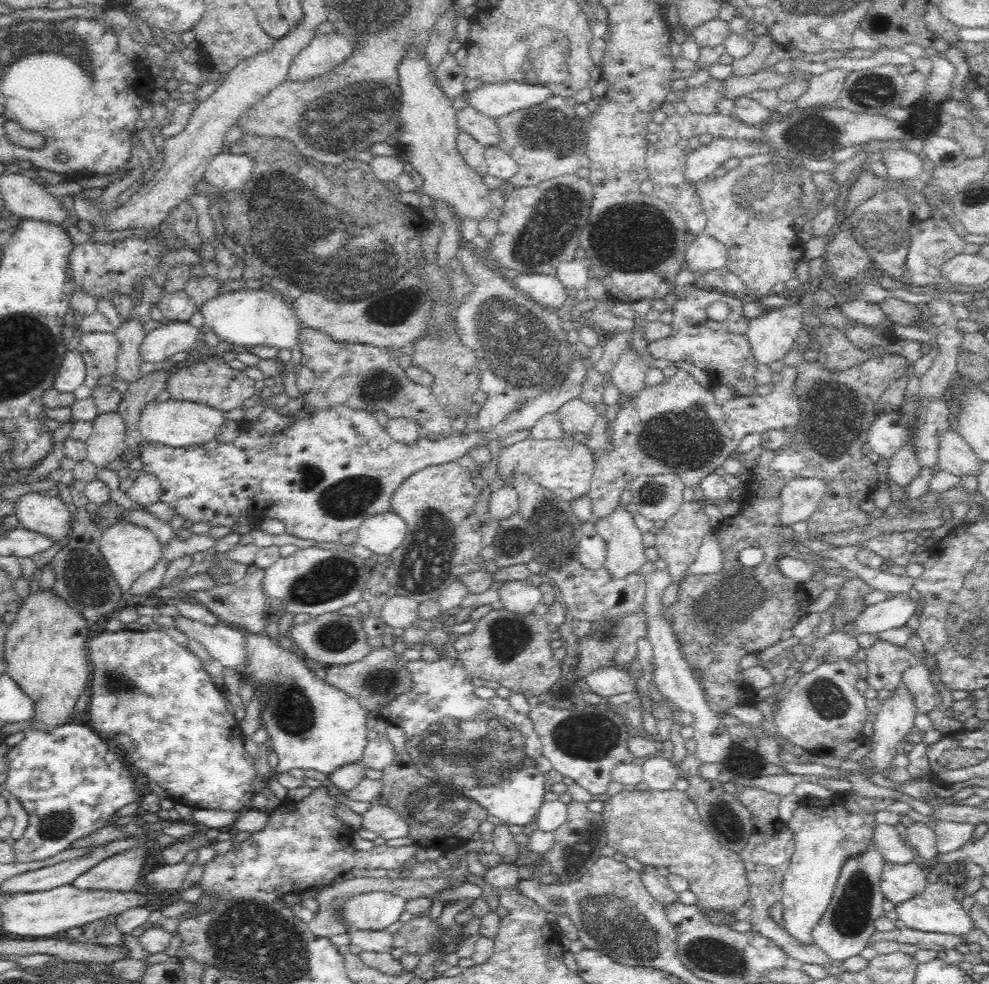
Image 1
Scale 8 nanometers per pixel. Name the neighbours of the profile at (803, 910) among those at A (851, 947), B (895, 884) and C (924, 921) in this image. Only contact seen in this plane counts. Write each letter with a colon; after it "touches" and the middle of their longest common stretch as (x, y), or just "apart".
A: touches (835, 888)
B: apart
C: apart

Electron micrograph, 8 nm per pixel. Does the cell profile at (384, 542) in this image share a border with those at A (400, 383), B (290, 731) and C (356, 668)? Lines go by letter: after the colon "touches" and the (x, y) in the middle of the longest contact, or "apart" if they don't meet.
A: apart
B: apart
C: apart

